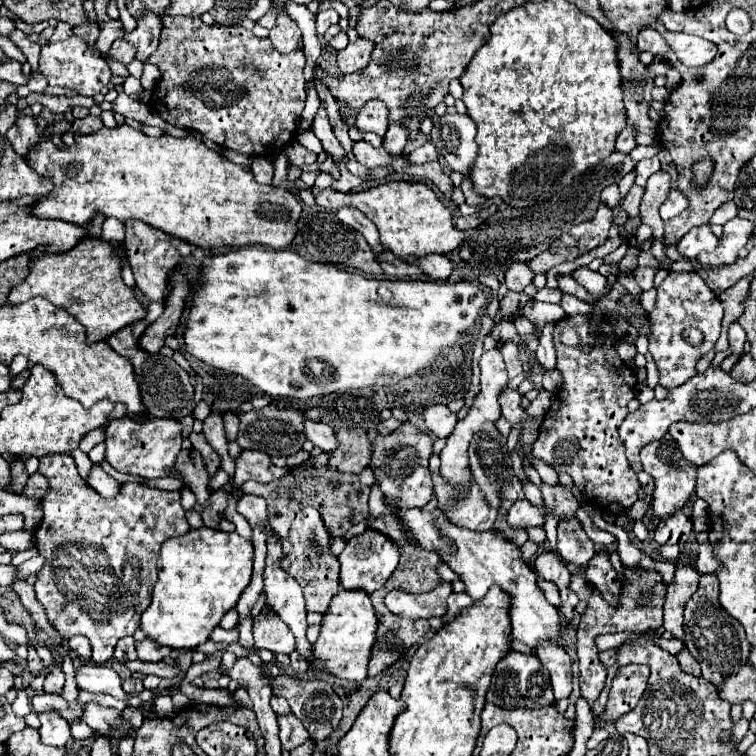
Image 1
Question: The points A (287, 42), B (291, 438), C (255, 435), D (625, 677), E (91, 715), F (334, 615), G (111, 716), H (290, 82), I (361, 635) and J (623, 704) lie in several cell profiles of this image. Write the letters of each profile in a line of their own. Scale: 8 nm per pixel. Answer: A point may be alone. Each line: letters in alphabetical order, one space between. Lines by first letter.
A
B C
D J
E G
F I
H

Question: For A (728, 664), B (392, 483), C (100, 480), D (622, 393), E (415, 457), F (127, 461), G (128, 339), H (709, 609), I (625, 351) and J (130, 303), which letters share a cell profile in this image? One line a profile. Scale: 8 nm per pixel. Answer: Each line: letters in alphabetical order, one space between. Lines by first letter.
A H
B E
C
D
F
G
I
J

